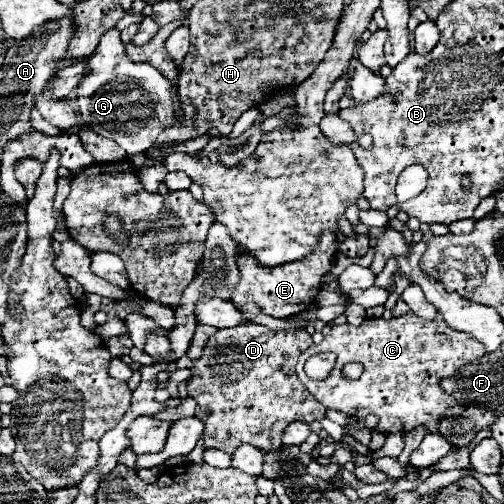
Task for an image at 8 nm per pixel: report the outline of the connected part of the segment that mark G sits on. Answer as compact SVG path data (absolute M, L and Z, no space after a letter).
M110 29L108 33L102 35L96 53L88 59L86 63L86 75L76 87L76 101L78 101L78 113L90 129L94 129L98 135L114 139L128 155L136 153L146 153L156 137L162 133L162 129L172 127L174 123L174 111L180 105L178 97L172 97L172 85L170 81L152 65L148 63L132 63L128 55L122 49L120 41L120 31Z

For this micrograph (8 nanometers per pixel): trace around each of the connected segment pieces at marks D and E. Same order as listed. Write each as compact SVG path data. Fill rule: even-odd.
M242 323L226 329L226 341L222 341L222 329L216 337L210 335L204 345L206 357L194 361L192 375L186 381L188 397L198 403L196 417L206 425L204 447L234 453L240 445L250 443L262 451L270 451L280 447L280 437L288 423L324 419L324 405L306 393L294 371L300 353L310 345L312 337L300 325L270 329ZM210 341L214 341L214 349L210 349Z
M332 243L326 251L318 249L310 253L310 257L304 257L302 261L292 261L286 265L276 265L274 269L264 269L262 265L258 265L258 261L248 257L248 253L242 253L242 249L238 249L240 281L234 289L234 305L242 307L246 303L256 303L262 307L262 313L272 317L290 317L304 311L310 303L315 301L322 285L322 277L330 273L334 253L336 251Z

